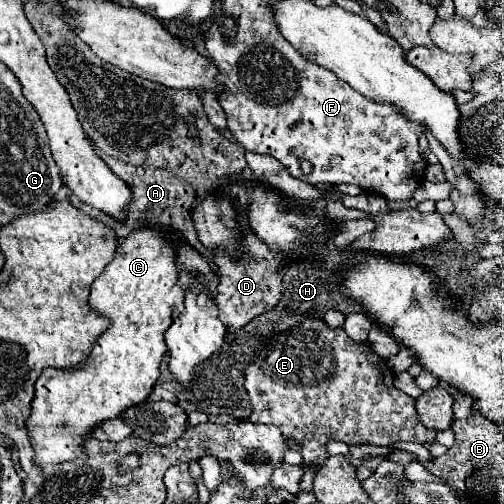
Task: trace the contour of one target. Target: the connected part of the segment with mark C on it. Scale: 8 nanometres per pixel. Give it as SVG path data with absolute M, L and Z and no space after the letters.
M137 229L133 231L115 251L115 259L111 265L105 267L103 275L99 275L93 285L91 285L91 295L89 295L89 305L105 319L109 319L107 331L103 331L87 357L85 363L79 367L69 367L67 369L55 369L47 367L37 383L35 383L35 399L31 405L31 415L27 419L27 431L31 445L35 449L35 465L57 465L65 461L75 461L83 459L87 455L85 451L85 439L91 437L91 431L107 421L107 419L117 419L123 415L133 405L143 403L157 377L159 377L159 367L161 361L167 353L165 345L165 331L173 323L173 309L183 309L183 289L177 287L177 271L175 271L175 247L171 245L169 233L163 233L159 229Z

